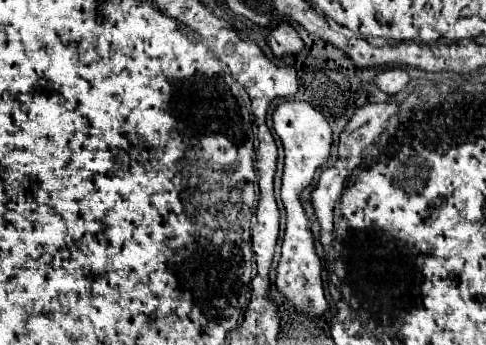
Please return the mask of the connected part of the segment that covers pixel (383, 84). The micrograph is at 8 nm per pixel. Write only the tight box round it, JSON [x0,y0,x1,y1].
[375,68,409,94]

